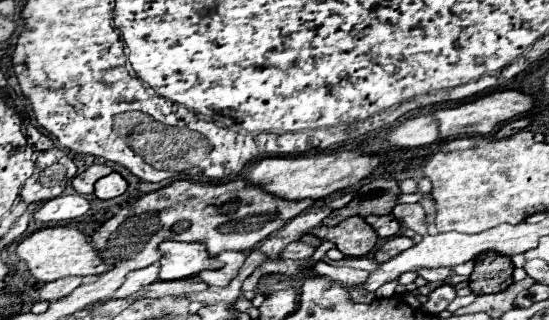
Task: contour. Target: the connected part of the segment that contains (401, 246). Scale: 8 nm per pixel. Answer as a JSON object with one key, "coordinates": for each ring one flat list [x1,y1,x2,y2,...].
{"coordinates":[[398,234,398,236,392,236,392,238,388,238,386,242,380,244,380,248,374,252,374,258,376,258,378,262,386,262,386,260,394,258,396,254,404,252,404,250,410,248,410,246,414,246,412,238,406,238,406,236,400,236,400,234]]}

